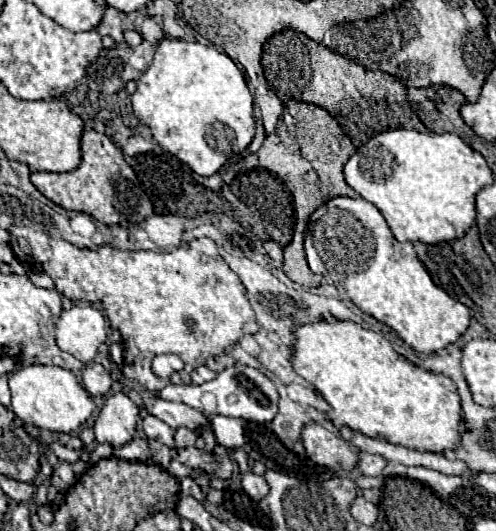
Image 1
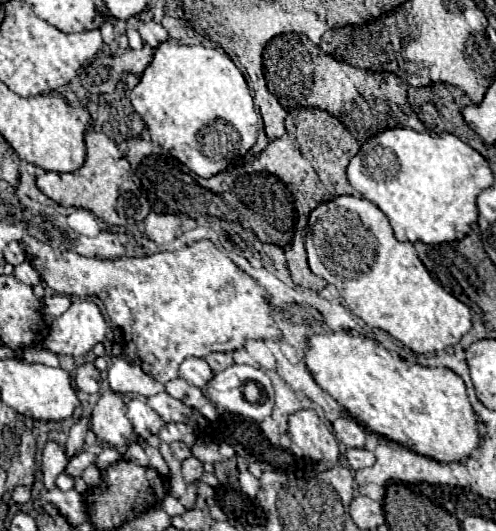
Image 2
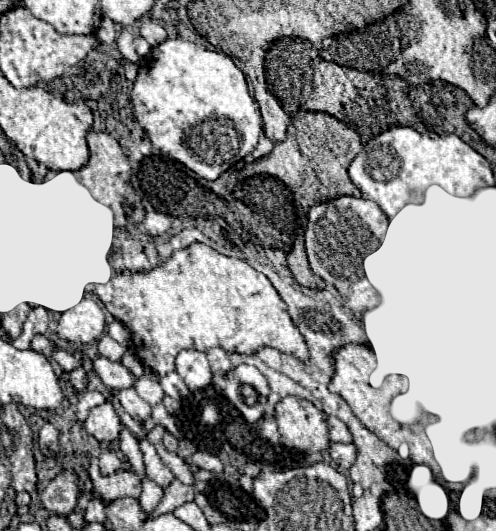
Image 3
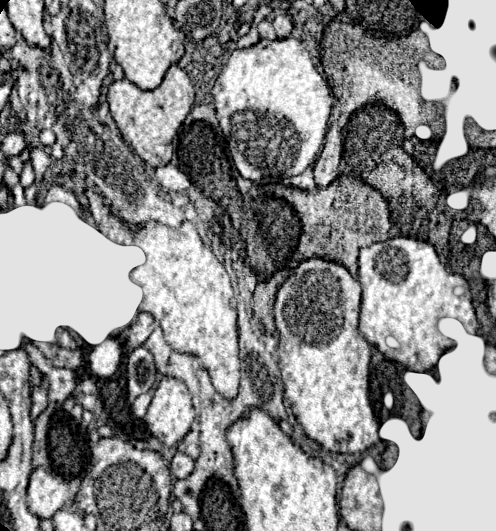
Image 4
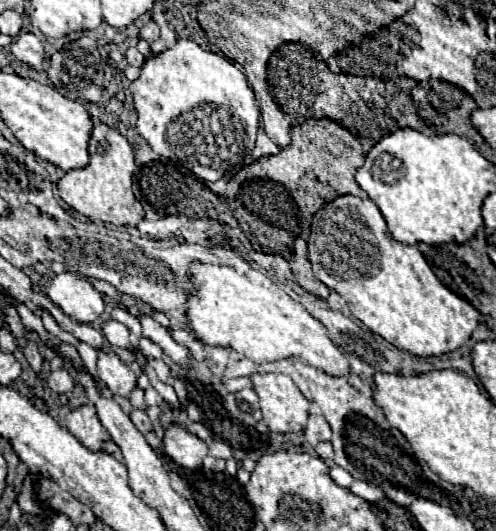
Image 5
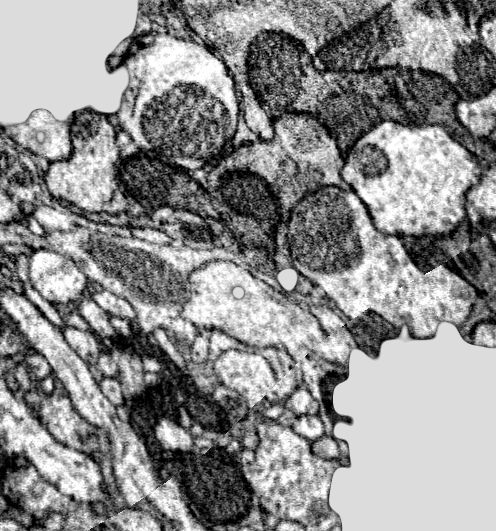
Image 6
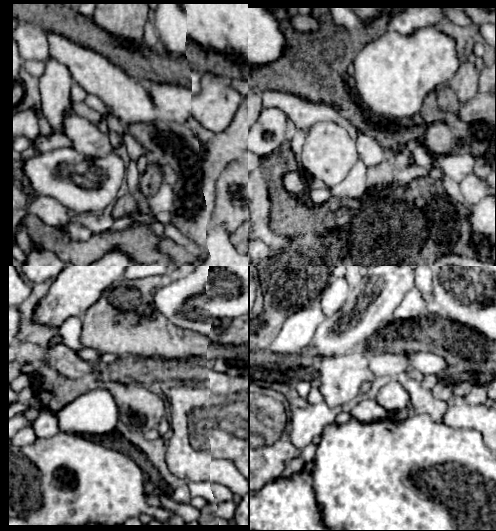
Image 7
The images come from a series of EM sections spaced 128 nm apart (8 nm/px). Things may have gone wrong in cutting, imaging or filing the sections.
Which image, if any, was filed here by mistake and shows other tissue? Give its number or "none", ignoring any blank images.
7

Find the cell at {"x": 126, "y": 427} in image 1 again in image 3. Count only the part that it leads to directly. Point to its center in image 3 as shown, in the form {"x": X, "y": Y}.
{"x": 103, "y": 423}

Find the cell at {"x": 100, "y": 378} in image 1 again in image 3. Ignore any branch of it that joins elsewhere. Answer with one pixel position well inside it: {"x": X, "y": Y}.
{"x": 78, "y": 377}

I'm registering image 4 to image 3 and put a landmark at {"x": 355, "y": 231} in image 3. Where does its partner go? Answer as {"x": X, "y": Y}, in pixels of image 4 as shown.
{"x": 329, "y": 300}

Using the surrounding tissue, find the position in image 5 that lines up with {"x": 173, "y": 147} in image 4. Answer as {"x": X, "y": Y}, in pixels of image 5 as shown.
{"x": 139, "y": 198}

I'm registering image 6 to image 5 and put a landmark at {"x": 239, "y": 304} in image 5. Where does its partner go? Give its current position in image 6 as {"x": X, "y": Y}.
{"x": 220, "y": 294}

